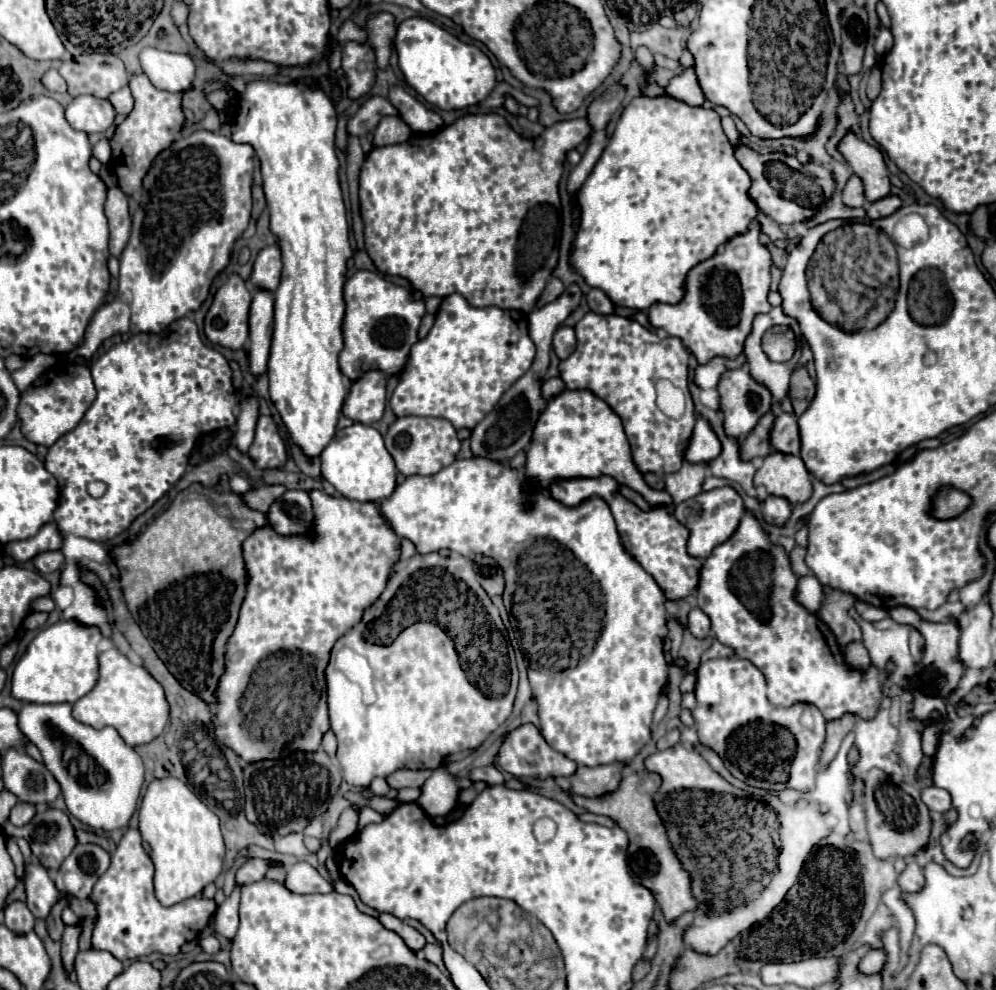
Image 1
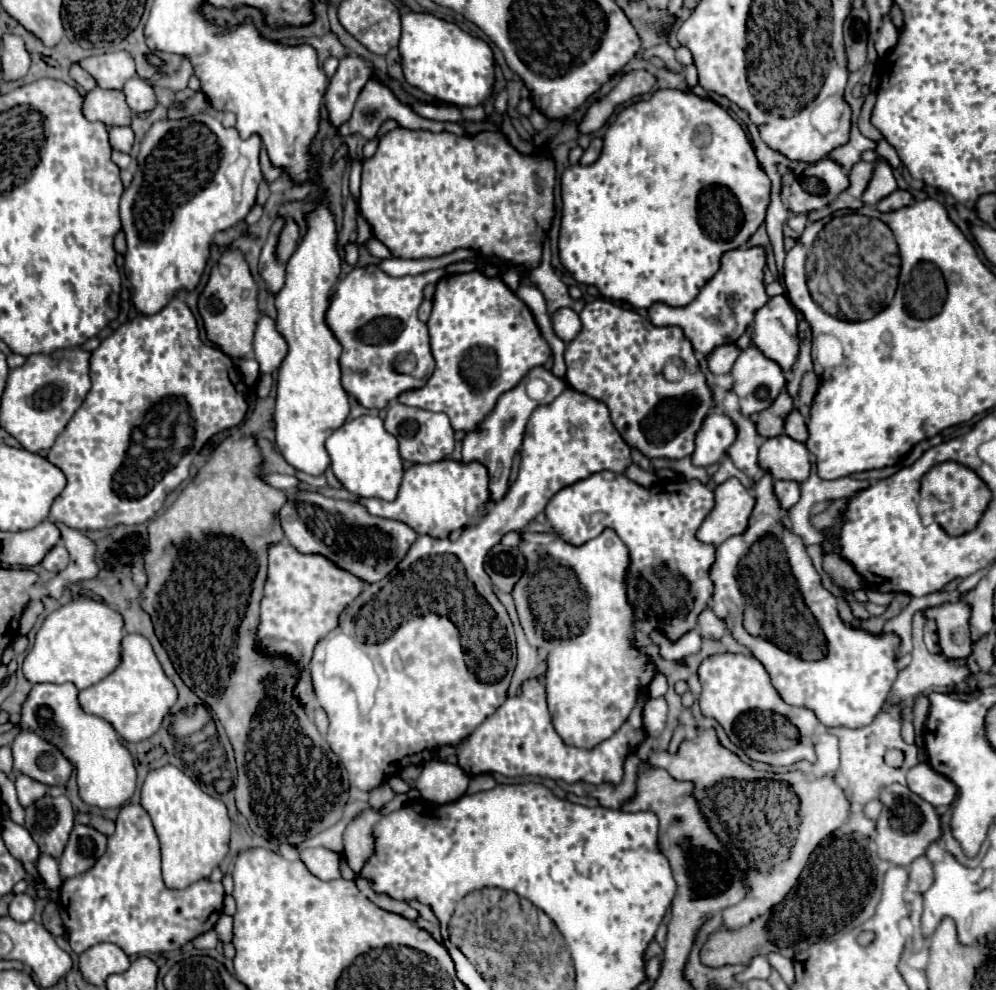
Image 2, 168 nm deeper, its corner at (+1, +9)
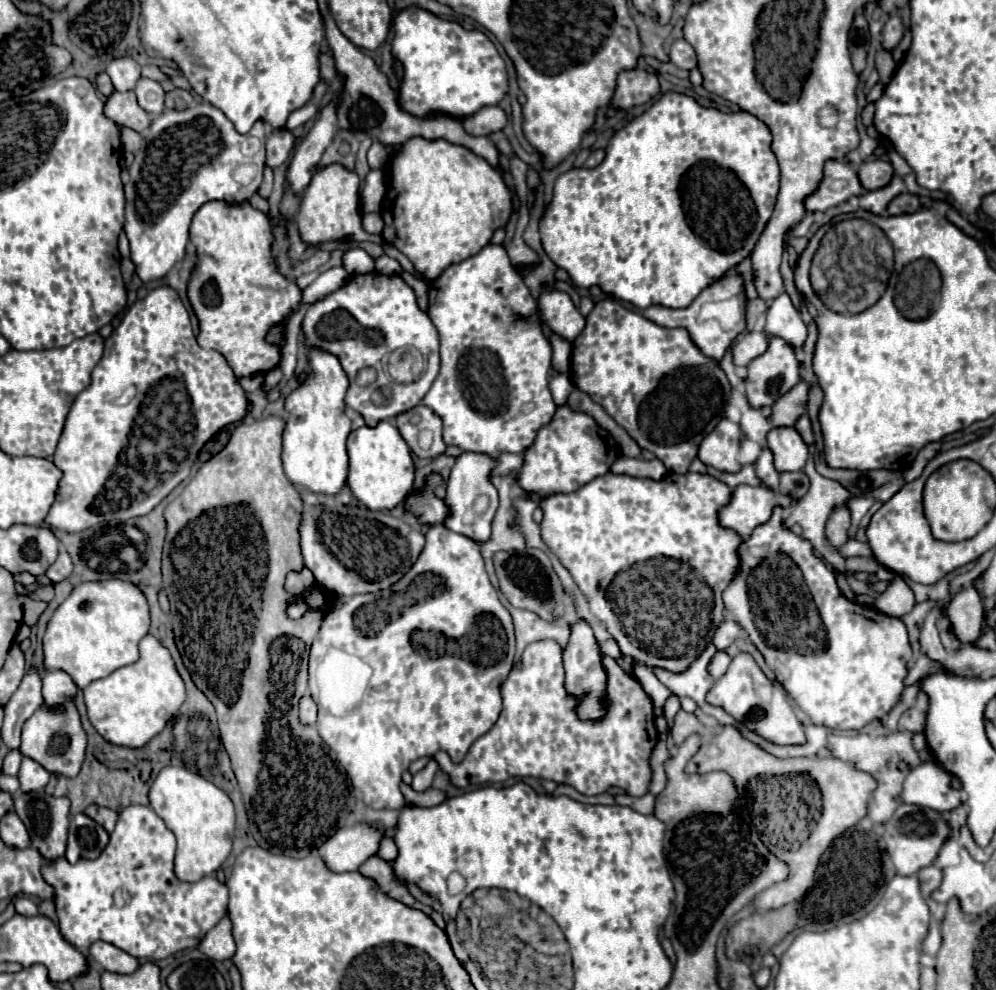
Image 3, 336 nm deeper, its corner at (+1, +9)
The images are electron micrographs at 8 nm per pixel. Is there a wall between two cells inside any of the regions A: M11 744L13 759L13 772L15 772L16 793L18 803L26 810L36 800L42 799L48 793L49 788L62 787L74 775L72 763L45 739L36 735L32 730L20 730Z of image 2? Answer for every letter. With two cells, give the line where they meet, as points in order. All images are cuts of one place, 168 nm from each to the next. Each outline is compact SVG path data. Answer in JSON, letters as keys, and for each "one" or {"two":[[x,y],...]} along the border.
{"A":{"two":[[15,774],[23,774],[49,787]]}}

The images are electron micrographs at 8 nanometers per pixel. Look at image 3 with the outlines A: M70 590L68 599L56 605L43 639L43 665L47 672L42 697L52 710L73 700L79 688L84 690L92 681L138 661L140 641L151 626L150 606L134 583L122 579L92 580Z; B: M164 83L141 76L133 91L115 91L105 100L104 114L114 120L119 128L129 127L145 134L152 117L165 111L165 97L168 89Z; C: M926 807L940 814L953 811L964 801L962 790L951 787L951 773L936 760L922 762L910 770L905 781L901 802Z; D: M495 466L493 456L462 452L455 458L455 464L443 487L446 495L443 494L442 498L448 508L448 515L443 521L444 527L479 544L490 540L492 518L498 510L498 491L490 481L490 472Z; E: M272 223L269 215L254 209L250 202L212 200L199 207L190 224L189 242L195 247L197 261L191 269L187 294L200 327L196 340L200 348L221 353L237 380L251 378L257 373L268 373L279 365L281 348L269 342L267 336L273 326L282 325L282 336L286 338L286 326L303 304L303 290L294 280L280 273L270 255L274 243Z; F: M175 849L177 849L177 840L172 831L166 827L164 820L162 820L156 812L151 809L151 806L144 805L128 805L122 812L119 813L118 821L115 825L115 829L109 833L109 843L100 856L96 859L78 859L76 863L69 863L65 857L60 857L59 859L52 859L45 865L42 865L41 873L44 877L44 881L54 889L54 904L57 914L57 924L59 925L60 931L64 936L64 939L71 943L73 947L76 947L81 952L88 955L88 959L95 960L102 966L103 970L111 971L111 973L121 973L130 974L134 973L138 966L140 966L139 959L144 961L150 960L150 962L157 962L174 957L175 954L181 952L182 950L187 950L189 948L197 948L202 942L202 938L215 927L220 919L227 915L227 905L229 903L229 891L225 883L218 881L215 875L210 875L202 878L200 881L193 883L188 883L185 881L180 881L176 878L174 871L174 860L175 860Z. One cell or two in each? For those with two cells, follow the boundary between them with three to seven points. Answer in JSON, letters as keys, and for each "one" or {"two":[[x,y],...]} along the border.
{"A":{"two":[[47,670],[63,670],[79,687]]},"B":{"two":[[134,90],[137,102],[151,117]]},"C":"one","D":"one","E":"one","F":{"two":[[87,952],[88,948],[96,940],[105,940],[129,952],[138,959]]}}

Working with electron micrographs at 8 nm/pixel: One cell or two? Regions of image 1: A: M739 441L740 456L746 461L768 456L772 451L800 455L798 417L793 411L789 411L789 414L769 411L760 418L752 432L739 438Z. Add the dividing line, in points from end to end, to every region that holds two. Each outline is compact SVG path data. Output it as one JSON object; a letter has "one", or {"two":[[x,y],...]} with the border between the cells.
{"A":{"two":[[777,412],[769,433],[773,450]]}}

